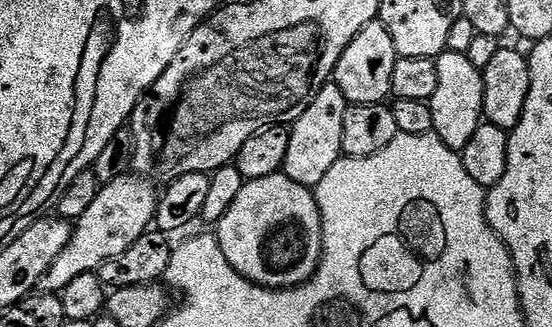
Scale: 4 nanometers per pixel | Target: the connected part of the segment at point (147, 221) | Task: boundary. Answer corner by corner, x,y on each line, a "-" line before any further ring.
124,174
113,182
102,185
97,198
93,198
93,206
89,206
89,210
85,210
85,214
74,225
69,246
61,250
57,262
53,262
51,269
41,278
38,291
43,294
62,293
63,288
69,286
73,278
77,278
77,274
95,272
105,261
125,254
125,250
129,250
129,246
133,246
133,242
137,242
137,238
141,238
152,227
155,219
157,192
150,187
154,188
146,179
136,178
131,174

